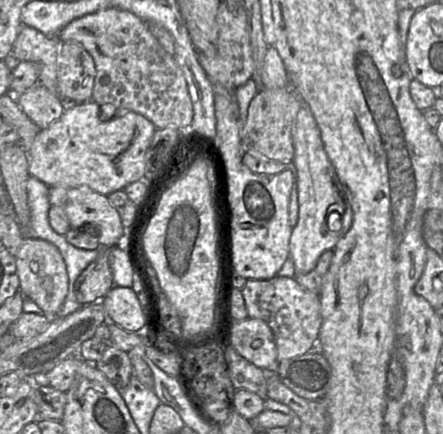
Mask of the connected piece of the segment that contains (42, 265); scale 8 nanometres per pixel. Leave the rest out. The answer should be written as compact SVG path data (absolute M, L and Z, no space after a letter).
M32 237L24 240L16 255L19 289L25 299L36 303L47 318L61 317L58 312L68 291L68 275L59 249L52 243Z

